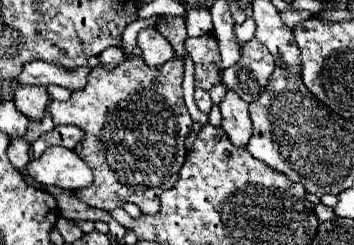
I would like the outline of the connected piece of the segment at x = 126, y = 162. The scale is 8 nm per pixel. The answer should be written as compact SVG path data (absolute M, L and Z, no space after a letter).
M130 55L124 63L112 69L96 65L88 73L88 83L82 89L74 89L68 101L50 101L48 111L56 125L76 125L84 131L84 139L74 151L92 169L94 183L76 191L80 201L100 209L116 209L134 203L148 215L160 211L160 195L180 179L180 169L186 159L186 139L192 131L192 117L182 101L182 75L184 61L178 57L162 67L148 67L142 57Z

